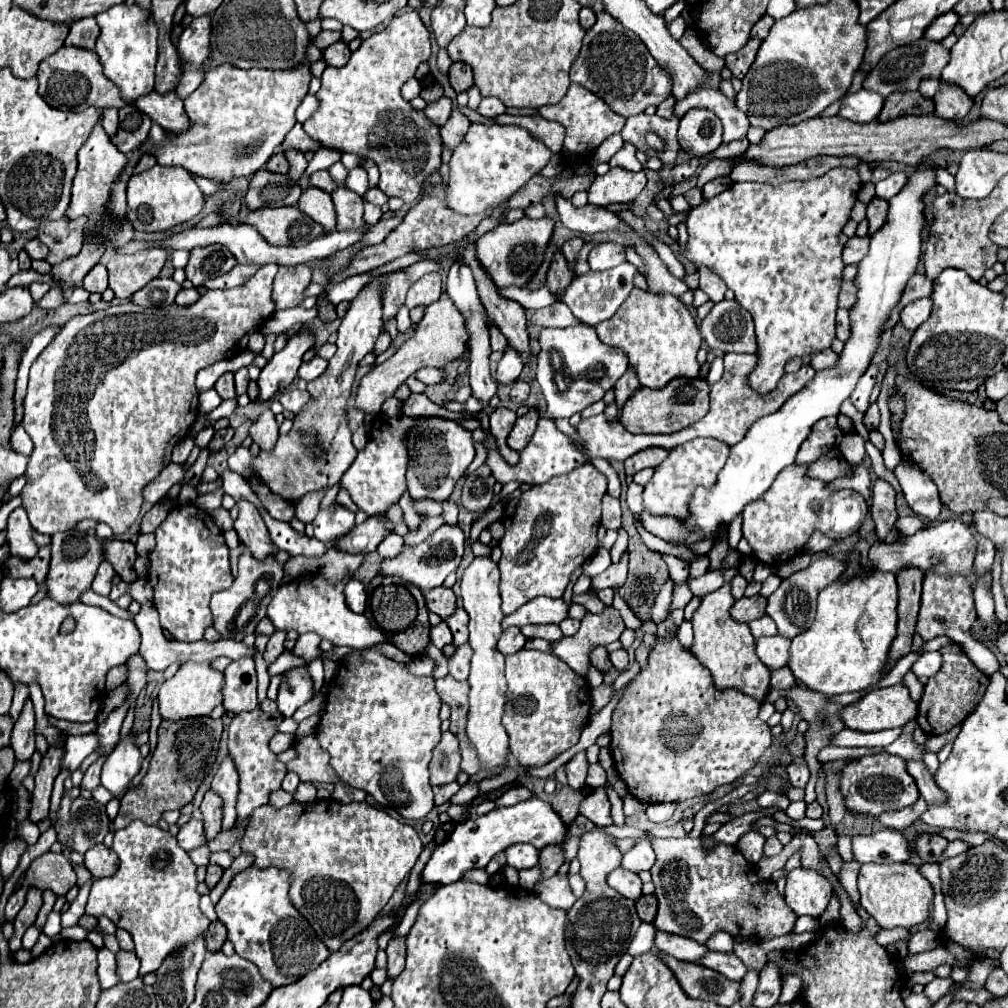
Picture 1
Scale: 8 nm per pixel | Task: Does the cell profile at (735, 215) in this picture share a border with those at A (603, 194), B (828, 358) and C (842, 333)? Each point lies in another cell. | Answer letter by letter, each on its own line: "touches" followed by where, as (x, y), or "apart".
A: apart
B: touches (819, 350)
C: touches (836, 322)

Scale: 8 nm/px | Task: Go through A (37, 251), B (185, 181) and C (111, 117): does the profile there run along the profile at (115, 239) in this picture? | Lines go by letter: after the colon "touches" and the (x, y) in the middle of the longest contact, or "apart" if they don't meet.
A: apart
B: touches (130, 224)
C: touches (105, 130)

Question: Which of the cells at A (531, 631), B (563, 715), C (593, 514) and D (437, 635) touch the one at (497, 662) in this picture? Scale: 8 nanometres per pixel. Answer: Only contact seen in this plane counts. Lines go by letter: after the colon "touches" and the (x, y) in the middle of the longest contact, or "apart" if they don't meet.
A: apart
B: touches (504, 705)
C: touches (499, 589)
D: apart

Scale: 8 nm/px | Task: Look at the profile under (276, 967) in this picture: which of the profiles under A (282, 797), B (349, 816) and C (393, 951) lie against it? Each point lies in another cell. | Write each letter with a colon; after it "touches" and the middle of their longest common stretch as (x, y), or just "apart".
A: apart
B: touches (293, 905)
C: apart

